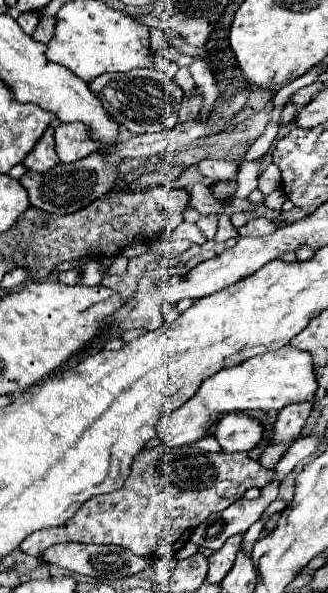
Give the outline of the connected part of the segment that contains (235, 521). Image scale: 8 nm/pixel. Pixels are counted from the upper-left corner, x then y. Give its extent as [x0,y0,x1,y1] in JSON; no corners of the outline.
[190,480,280,550]

